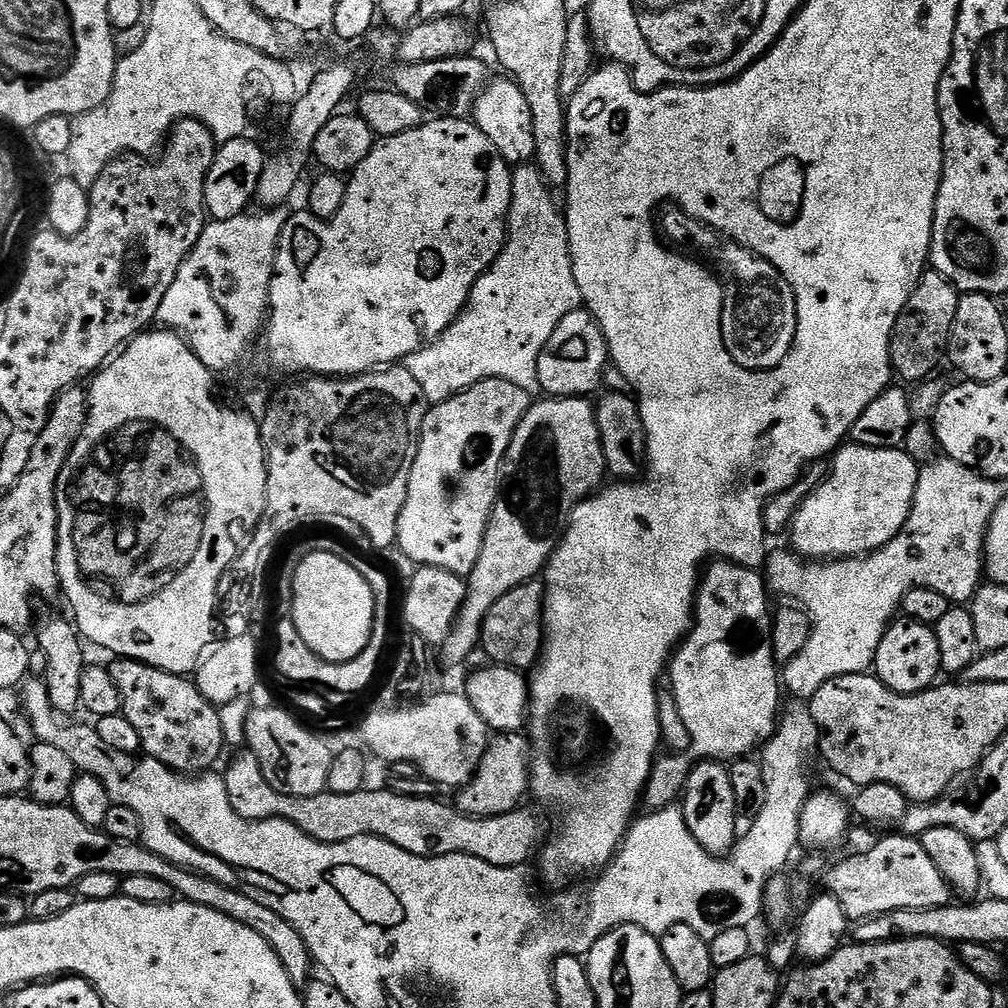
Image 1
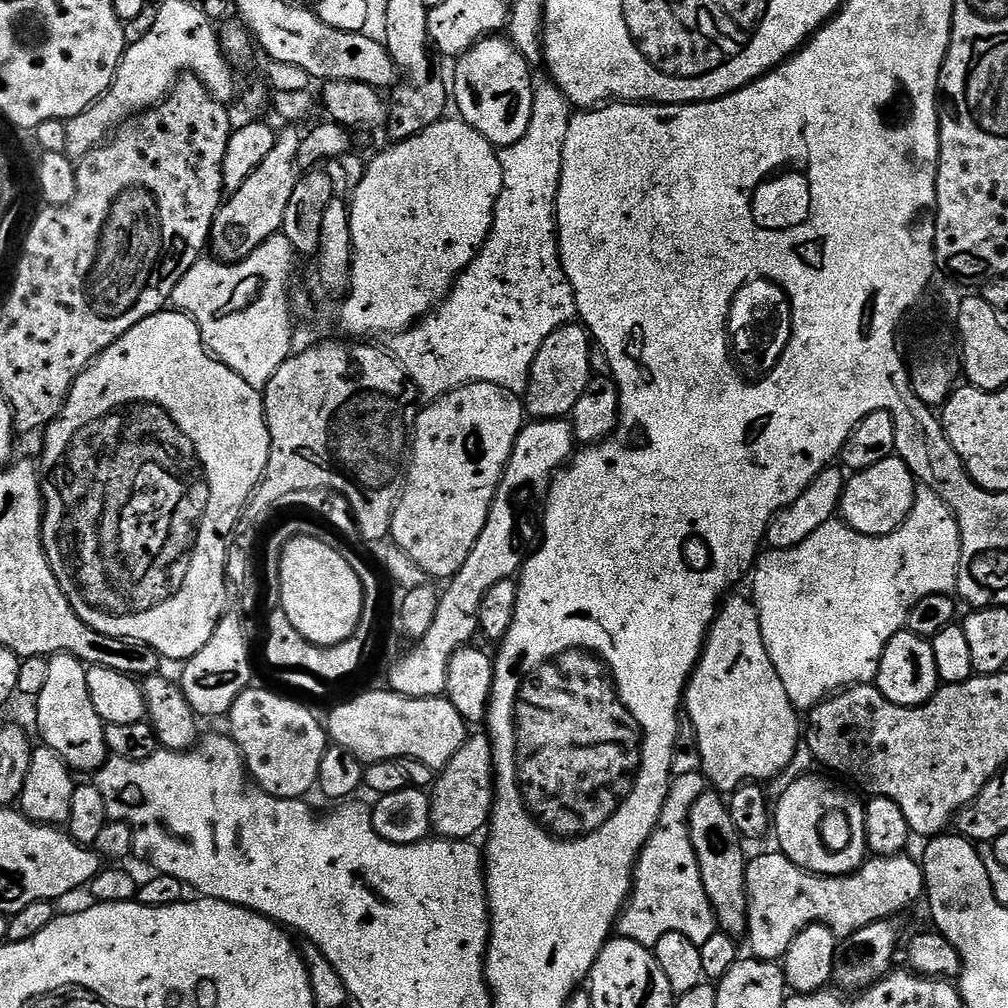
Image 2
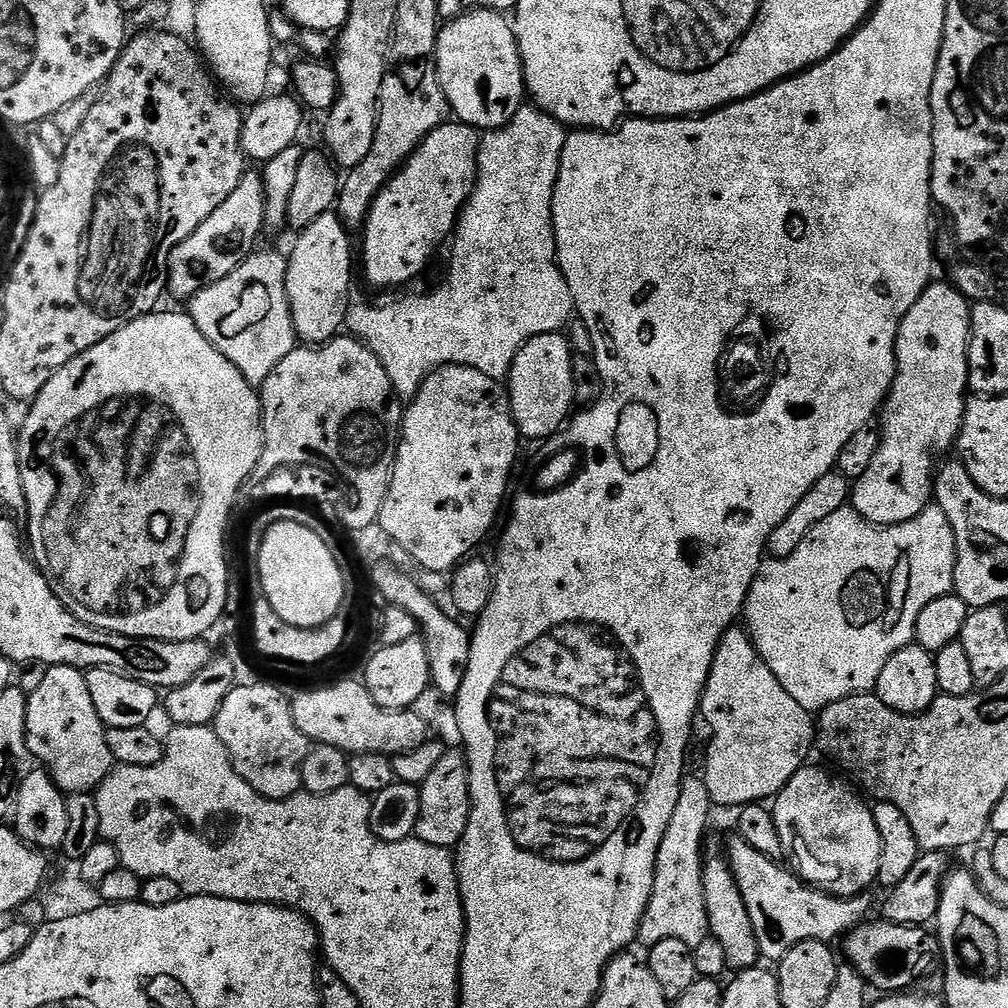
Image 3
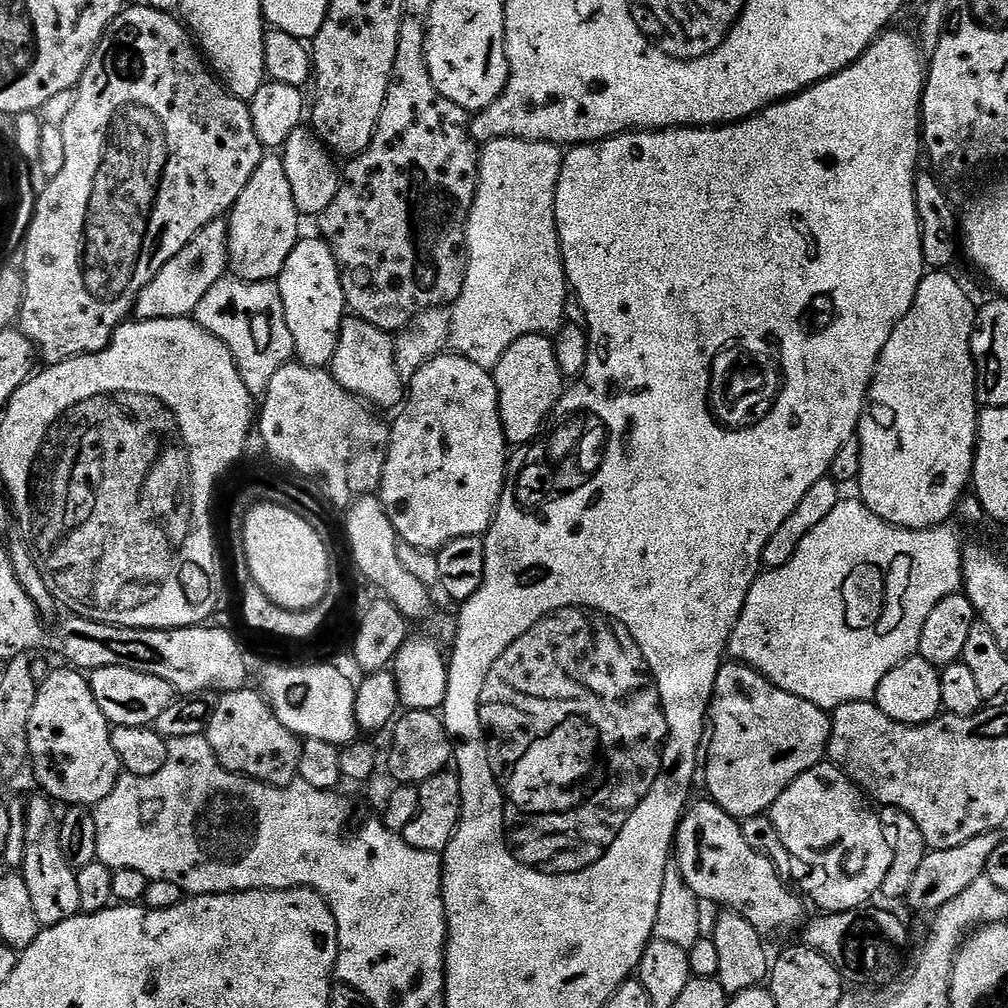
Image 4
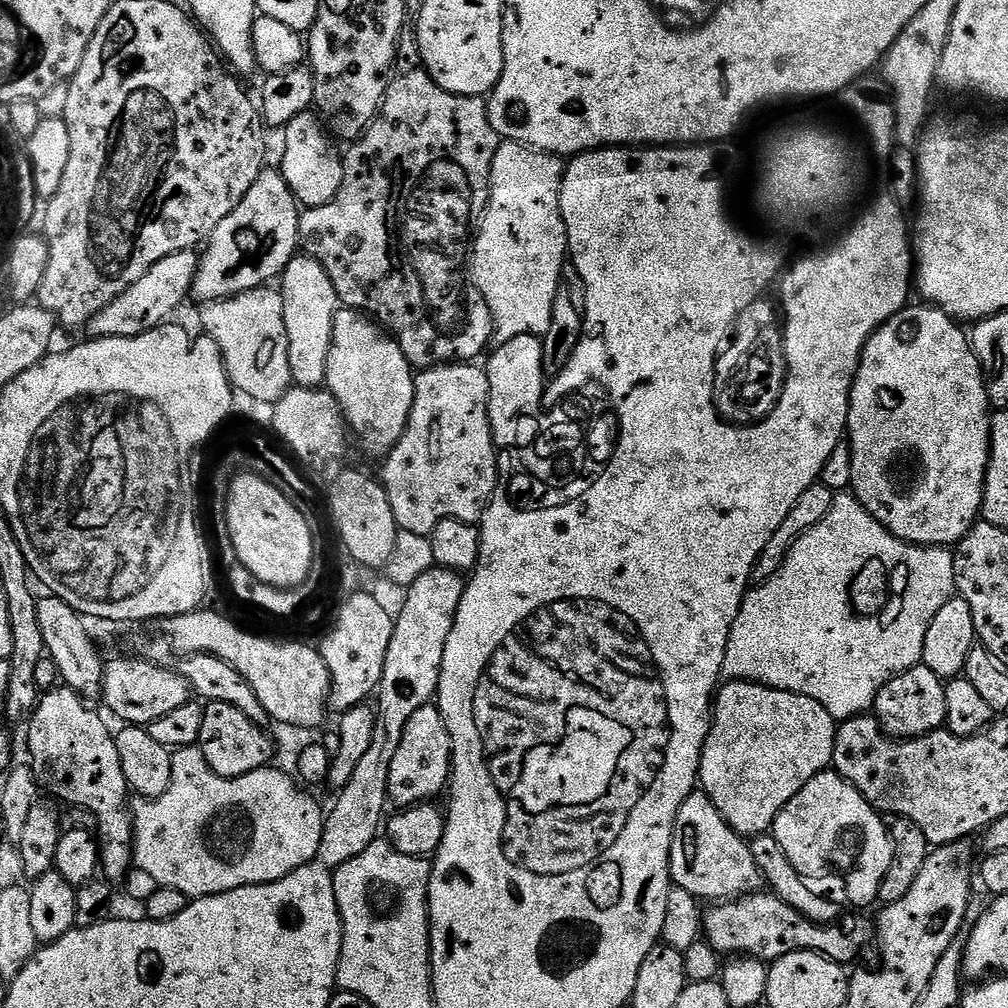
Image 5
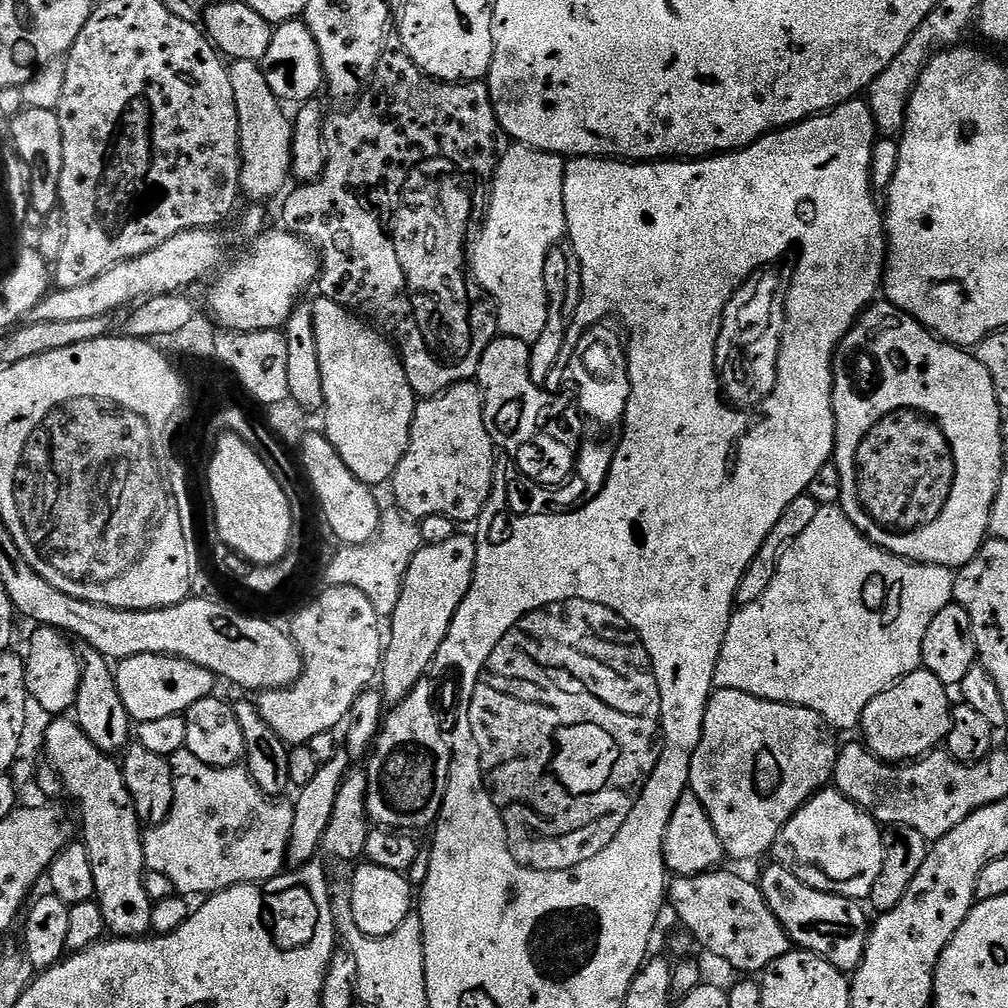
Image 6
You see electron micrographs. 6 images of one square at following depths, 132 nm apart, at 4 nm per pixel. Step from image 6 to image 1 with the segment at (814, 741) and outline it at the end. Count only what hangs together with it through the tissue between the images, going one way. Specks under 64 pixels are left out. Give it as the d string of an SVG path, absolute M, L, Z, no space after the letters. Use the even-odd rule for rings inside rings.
M723 558L707 565L706 571L703 573L698 585L692 627L670 661L670 676L672 672L672 692L676 695L676 712L680 715L680 720L684 723L684 728L688 731L689 738L696 743L697 750L704 752L703 759L705 761L735 762L741 758L751 757L757 749L772 737L772 732L776 728L776 721L782 707L782 699L780 700L782 676L778 671L775 655L772 653L773 613L770 610L768 612L768 596L770 597L770 592L766 587L765 577L759 571L743 568L741 564L731 563Z

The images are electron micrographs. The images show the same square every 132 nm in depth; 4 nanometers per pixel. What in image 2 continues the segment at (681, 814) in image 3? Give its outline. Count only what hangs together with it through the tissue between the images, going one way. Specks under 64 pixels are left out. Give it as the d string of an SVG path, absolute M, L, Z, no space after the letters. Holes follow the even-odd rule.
M699 771L684 772L669 783L668 797L656 829L650 834L632 873L632 891L629 892L623 912L616 922L615 931L625 940L655 949L662 934L686 934L690 942L706 942L718 930L716 915L706 898L698 858L690 842L688 815L694 802L706 791L706 781Z

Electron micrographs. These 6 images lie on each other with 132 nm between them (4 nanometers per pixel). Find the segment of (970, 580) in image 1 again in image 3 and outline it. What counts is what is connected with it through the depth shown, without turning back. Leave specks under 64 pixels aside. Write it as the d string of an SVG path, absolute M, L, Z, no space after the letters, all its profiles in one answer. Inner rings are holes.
M846 506L842 510L834 510L830 518L818 522L810 534L806 534L806 542L794 550L784 560L768 558L763 561L750 586L750 594L744 603L742 613L743 619L748 619L746 631L752 640L752 645L756 647L756 652L770 666L774 678L802 706L809 714L819 714L824 709L829 708L834 702L842 702L851 696L862 696L871 693L878 682L878 674L882 674L882 666L890 662L890 658L898 651L902 650L907 644L913 643L916 639L916 627L918 626L918 614L922 614L922 609L930 606L934 598L942 598L949 595L954 588L954 570L956 569L956 539L954 530L942 514L942 510L935 506L929 506L924 509L922 514L918 514L914 520L905 524L871 524L862 514L858 514L855 508Z

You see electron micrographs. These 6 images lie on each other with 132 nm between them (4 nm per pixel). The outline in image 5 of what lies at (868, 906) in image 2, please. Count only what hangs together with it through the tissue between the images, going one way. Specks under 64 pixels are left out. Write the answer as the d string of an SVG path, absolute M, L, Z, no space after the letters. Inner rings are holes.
M702 790L691 792L678 810L672 835L671 870L673 885L690 890L701 901L735 902L765 887L758 862L754 862L751 843L725 822L712 799Z

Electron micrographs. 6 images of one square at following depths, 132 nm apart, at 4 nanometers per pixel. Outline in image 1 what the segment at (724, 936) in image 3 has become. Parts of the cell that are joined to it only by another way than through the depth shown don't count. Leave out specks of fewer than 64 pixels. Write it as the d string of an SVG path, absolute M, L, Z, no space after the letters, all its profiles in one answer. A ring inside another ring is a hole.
M700 762L691 773L687 773L682 793L684 821L694 834L698 846L711 856L725 857L732 851L738 839L736 820L738 813L734 802L734 786L730 782L730 771L720 762Z

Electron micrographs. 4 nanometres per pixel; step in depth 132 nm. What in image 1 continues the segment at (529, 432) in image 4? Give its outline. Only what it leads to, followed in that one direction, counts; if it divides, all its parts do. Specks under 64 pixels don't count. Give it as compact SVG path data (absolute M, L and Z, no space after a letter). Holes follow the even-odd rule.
M586 310L571 312L558 322L558 330L550 334L550 342L538 358L538 382L541 393L549 397L587 397L597 387L601 387L604 370L609 367L608 343L598 326L598 322Z

